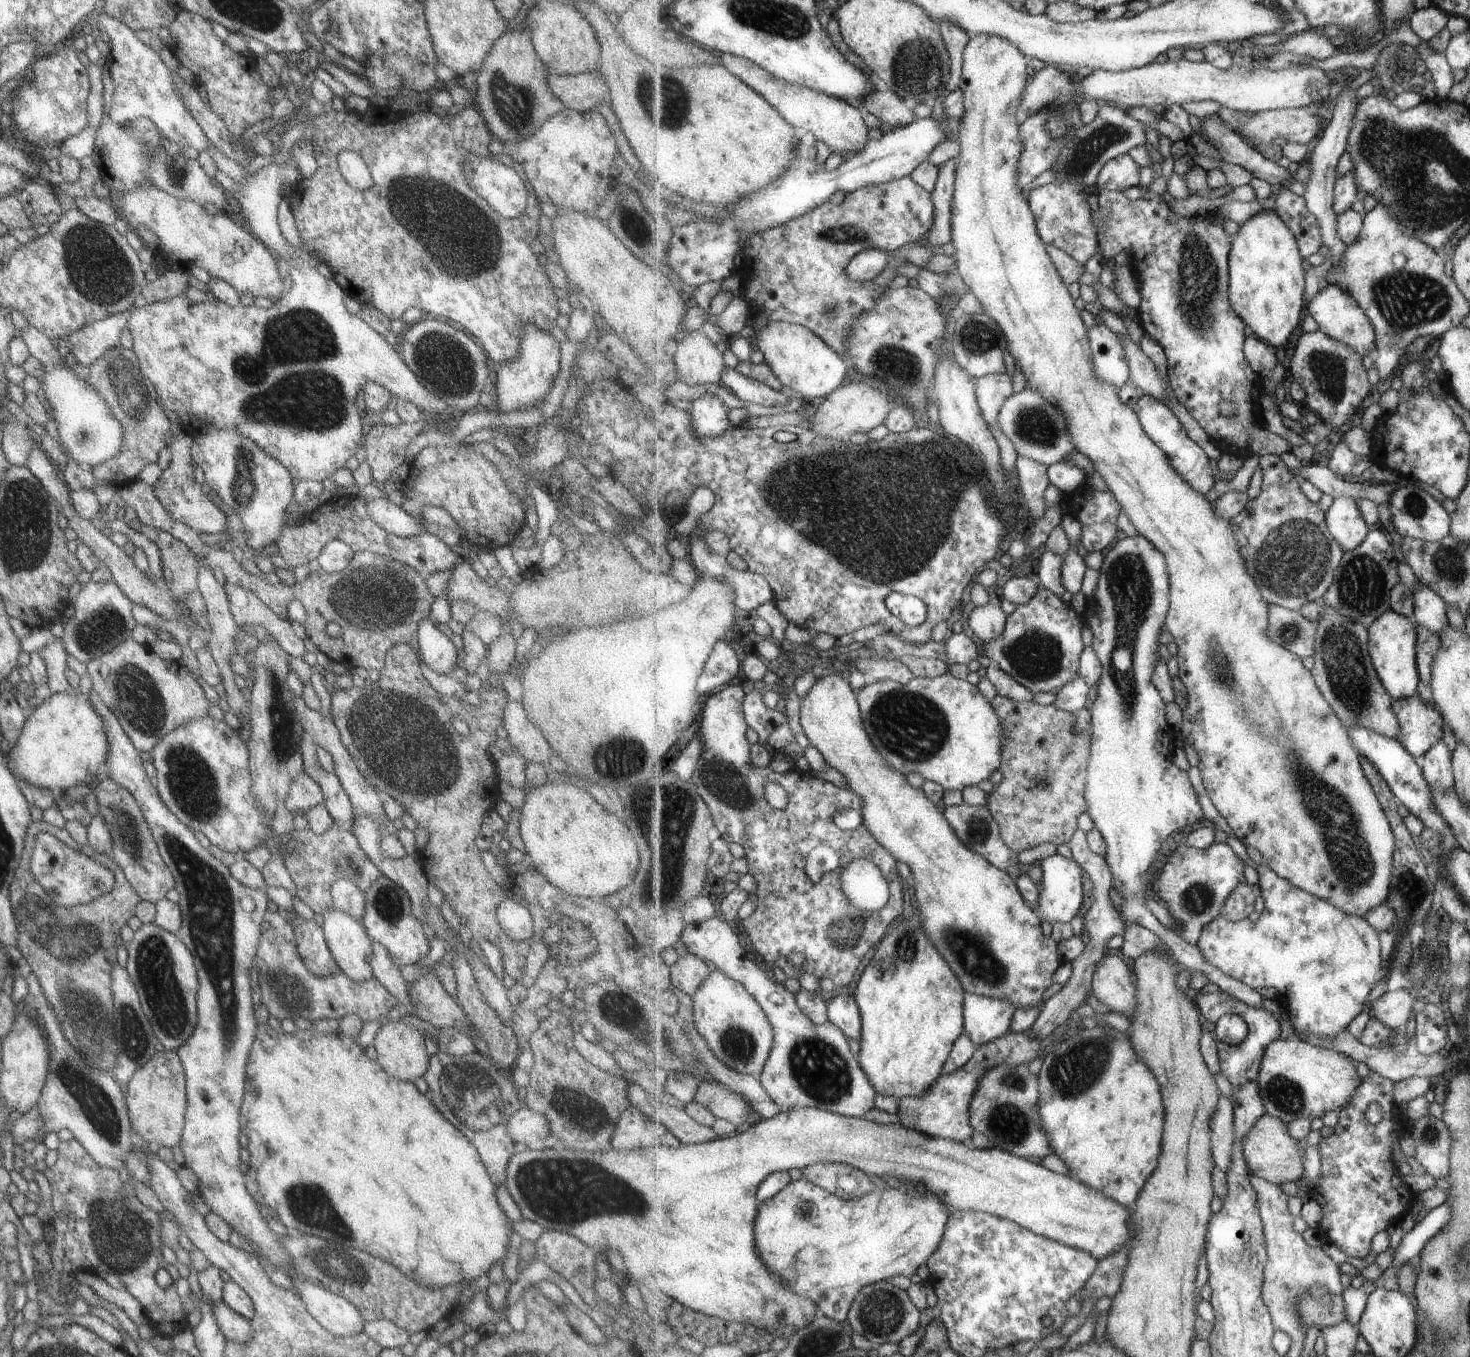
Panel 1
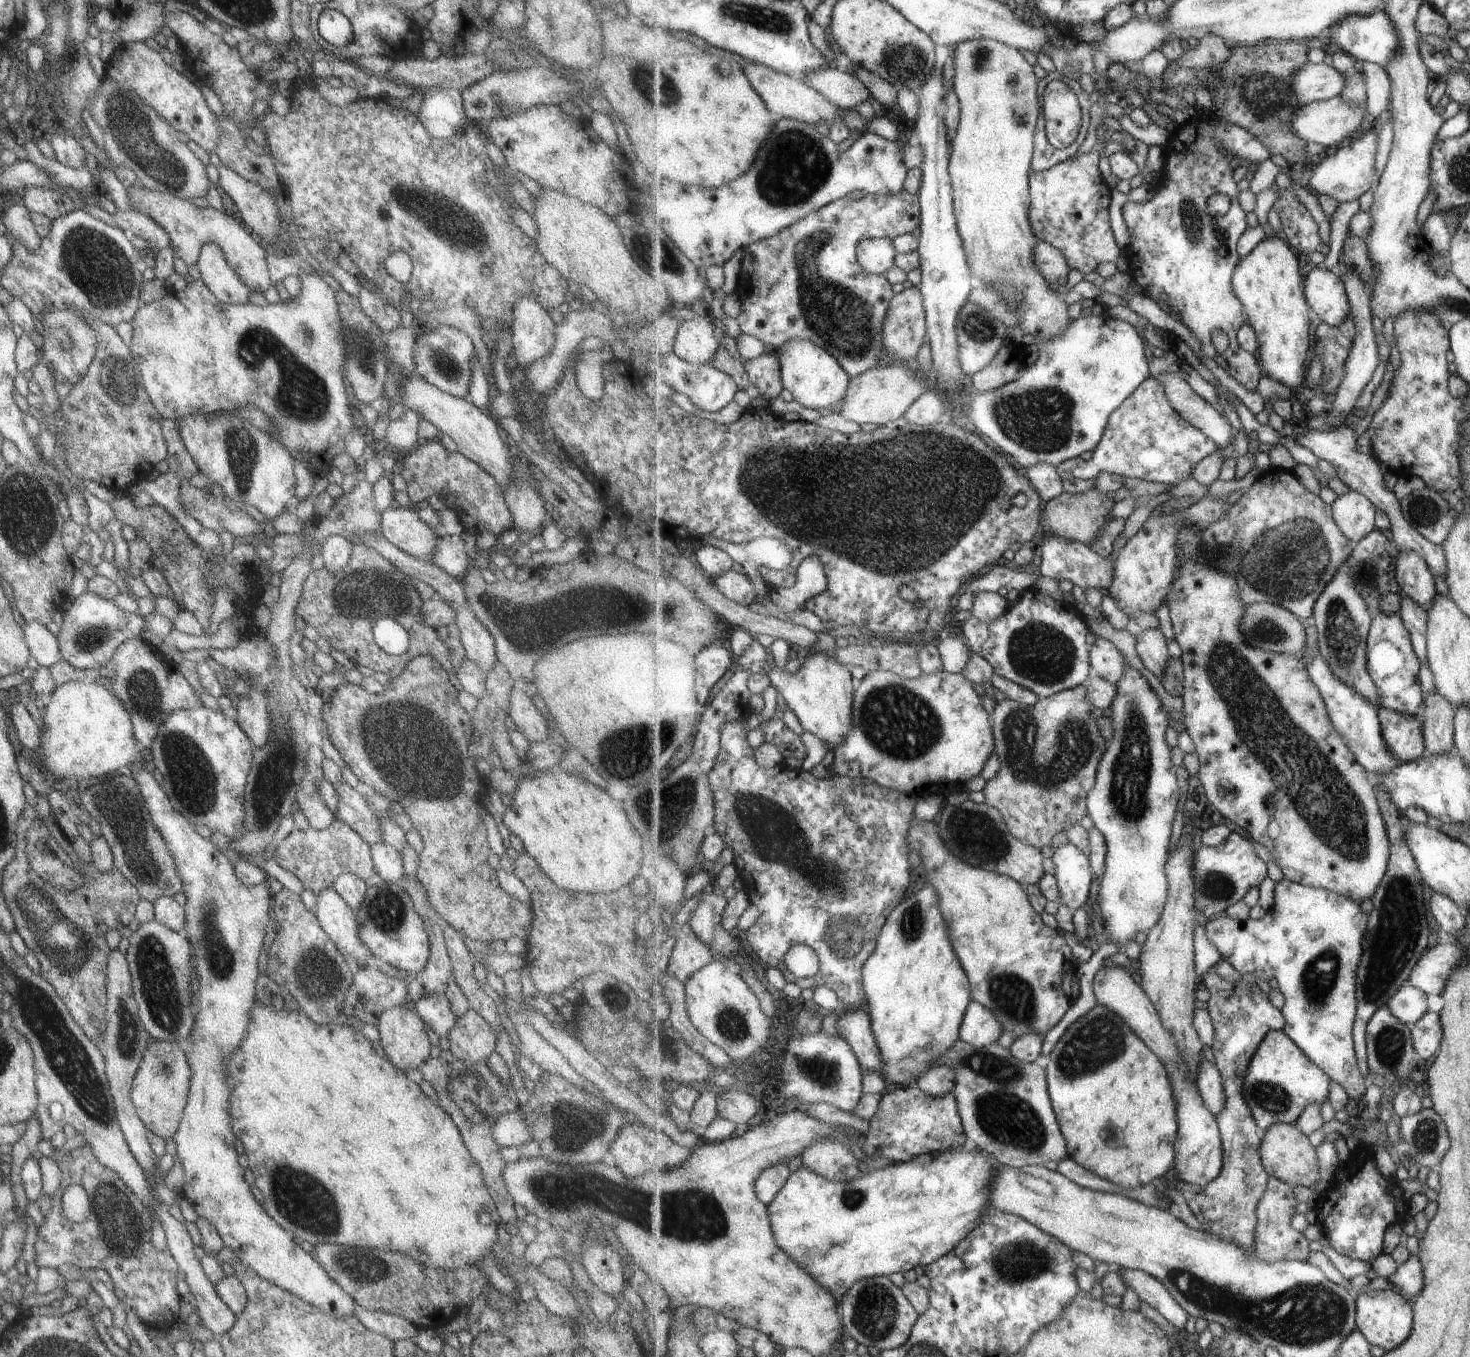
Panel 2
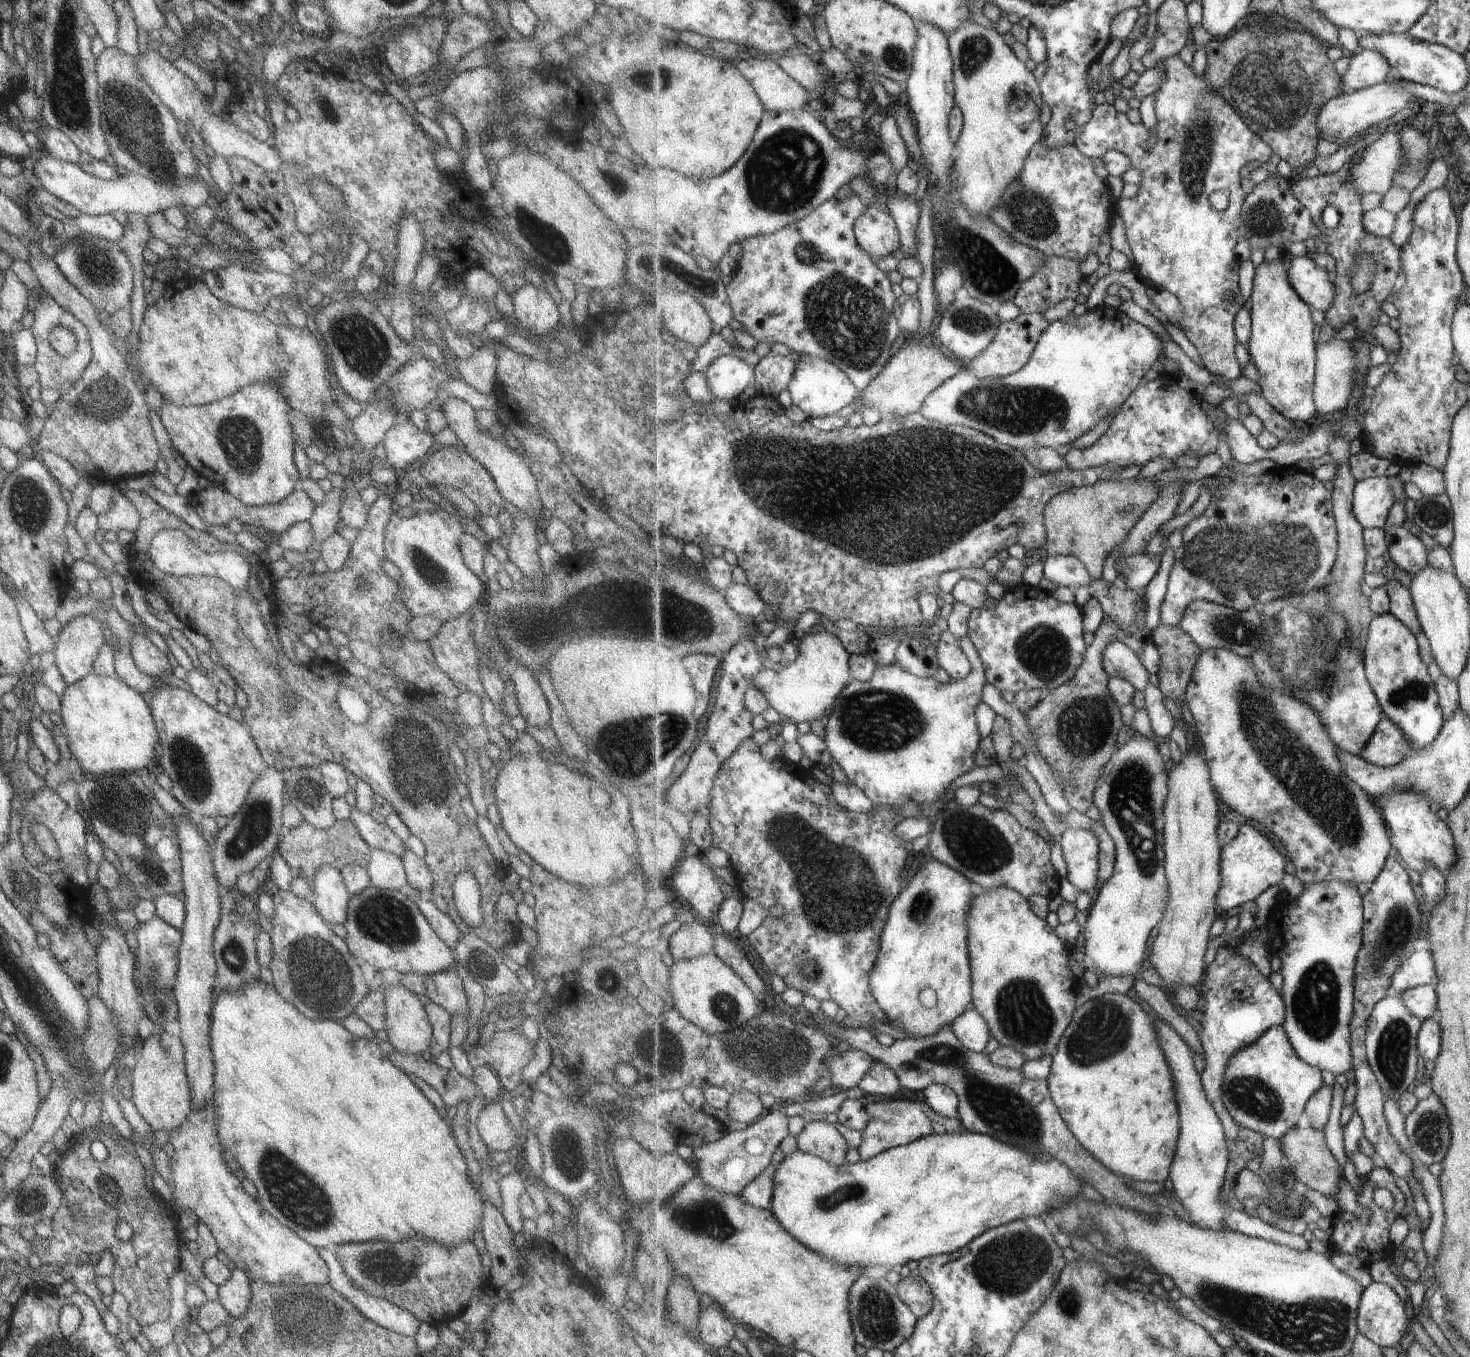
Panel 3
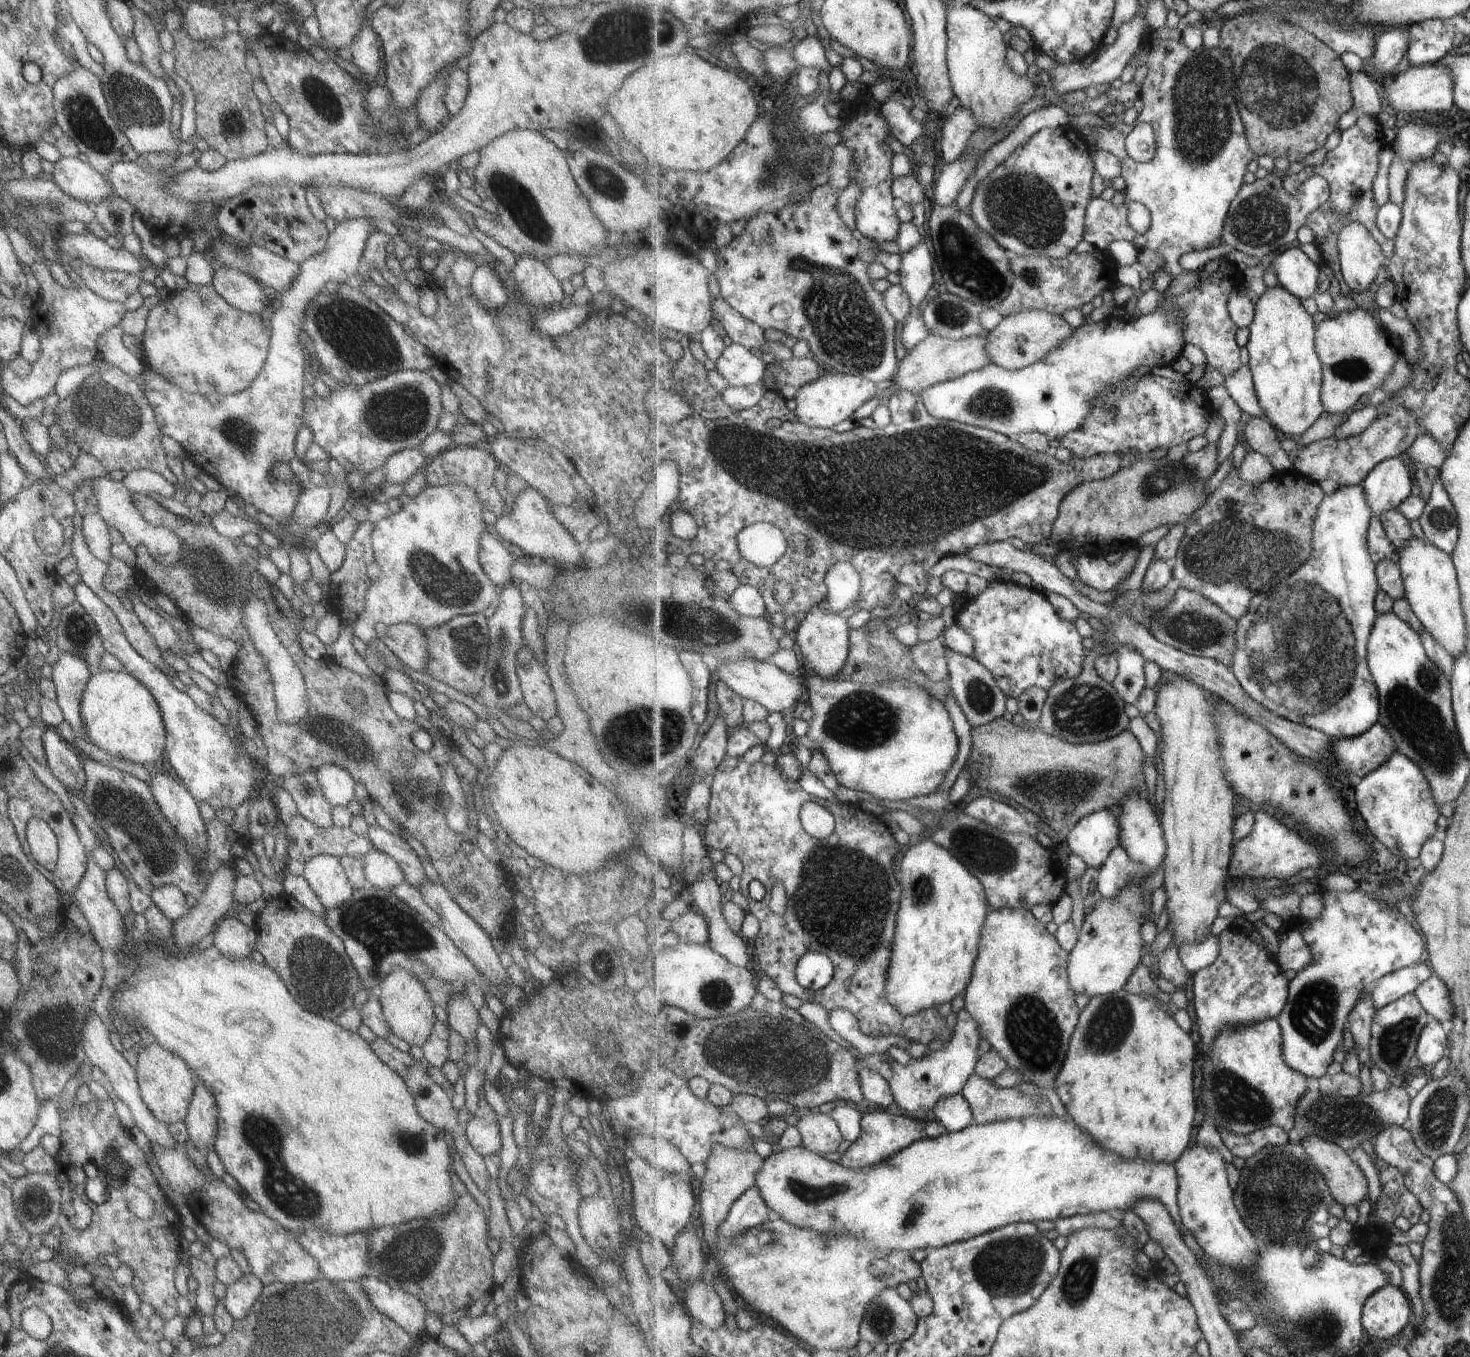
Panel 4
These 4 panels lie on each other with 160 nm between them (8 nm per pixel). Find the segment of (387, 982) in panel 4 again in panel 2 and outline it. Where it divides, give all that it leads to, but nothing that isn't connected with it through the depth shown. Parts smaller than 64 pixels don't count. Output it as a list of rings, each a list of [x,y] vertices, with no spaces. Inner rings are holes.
[[[403,1005],[389,1007],[381,1012],[376,1028],[379,1034],[379,1046],[383,1049],[384,1059],[396,1069],[417,1072],[418,1066],[429,1057],[431,1044],[423,1029],[422,1020]]]

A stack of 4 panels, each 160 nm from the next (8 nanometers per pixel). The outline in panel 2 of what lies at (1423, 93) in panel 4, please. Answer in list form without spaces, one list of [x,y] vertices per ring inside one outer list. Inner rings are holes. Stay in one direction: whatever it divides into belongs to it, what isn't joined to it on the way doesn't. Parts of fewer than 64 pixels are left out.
[[[1336,96],[1326,101],[1315,101],[1301,106],[1292,121],[1290,118],[1288,125],[1296,135],[1299,135],[1308,143],[1333,146],[1333,144],[1336,145],[1337,142],[1341,142],[1345,138],[1350,140],[1354,136],[1355,130],[1359,128],[1359,124],[1363,122],[1363,116],[1365,116],[1365,107],[1359,107],[1341,96]]]

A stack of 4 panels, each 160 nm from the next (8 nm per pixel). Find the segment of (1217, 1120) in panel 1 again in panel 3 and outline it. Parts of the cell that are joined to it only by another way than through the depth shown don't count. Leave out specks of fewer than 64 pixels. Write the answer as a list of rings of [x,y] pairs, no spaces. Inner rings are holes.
[[[1140,979],[1133,982],[1131,993],[1141,1000],[1146,1007],[1167,1021],[1177,1031],[1177,1034],[1180,1034],[1185,1039],[1185,1042],[1189,1043],[1191,1050],[1203,1059],[1206,1067],[1206,1052],[1203,1048],[1200,1034],[1197,1034],[1191,1028],[1191,1024],[1187,1024],[1187,1020],[1175,1010],[1175,1006],[1169,1000],[1167,992]]]

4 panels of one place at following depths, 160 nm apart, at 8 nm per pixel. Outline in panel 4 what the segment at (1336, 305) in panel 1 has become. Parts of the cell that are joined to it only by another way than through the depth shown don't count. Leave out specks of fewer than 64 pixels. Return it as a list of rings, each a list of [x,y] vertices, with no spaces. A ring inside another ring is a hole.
[[[1301,248],[1287,249],[1270,266],[1279,284],[1299,298],[1313,298],[1319,290],[1319,266]]]

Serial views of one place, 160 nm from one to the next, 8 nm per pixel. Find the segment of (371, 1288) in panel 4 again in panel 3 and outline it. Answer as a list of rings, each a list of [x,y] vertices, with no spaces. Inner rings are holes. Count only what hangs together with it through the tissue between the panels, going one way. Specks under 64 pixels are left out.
[[[326,1247],[317,1249],[317,1252],[326,1264],[328,1285],[343,1295],[365,1318],[406,1337],[415,1334],[420,1322],[410,1312],[386,1300],[366,1295],[348,1280],[333,1252]]]

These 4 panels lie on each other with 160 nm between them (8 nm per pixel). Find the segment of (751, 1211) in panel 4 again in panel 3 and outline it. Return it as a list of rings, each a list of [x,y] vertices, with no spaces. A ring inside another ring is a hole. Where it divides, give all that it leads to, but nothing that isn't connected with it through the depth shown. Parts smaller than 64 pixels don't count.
[[[778,1150],[774,1157],[771,1158],[771,1164],[760,1175],[757,1175],[753,1182],[750,1182],[745,1187],[742,1195],[747,1202],[762,1209],[771,1208],[775,1190],[774,1174],[785,1157],[783,1152]]]

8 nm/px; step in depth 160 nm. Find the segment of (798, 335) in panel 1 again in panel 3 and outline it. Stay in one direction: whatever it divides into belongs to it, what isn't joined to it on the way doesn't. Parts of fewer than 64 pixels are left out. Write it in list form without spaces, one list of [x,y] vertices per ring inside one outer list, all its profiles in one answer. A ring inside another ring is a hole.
[[[802,355],[797,358],[797,361],[794,379],[787,389],[791,394],[792,402],[809,419],[835,415],[845,406],[849,406],[857,396],[860,396],[861,391],[857,388],[856,383],[849,378],[844,370],[841,370],[838,364],[811,355]]]

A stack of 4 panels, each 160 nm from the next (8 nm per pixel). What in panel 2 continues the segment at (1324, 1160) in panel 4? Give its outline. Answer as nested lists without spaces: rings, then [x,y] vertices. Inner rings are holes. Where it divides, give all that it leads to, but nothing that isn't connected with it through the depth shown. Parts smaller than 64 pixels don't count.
[[[1281,1123],[1267,1129],[1264,1140],[1261,1141],[1260,1157],[1264,1169],[1271,1177],[1282,1180],[1293,1186],[1311,1186],[1319,1180],[1319,1162],[1317,1162],[1317,1150],[1312,1140],[1296,1123]]]

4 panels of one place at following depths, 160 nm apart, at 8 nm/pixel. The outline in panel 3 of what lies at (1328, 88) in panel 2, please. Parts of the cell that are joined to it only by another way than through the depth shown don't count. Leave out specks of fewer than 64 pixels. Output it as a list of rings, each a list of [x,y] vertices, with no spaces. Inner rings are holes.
[[[1361,50],[1350,59],[1347,72],[1340,76],[1347,93],[1385,83],[1389,74],[1397,75],[1392,63],[1377,50]]]

